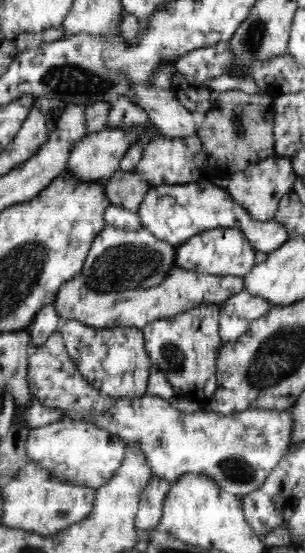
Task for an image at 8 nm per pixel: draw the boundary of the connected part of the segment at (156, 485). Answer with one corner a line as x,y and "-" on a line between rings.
156,476
150,479
138,503
139,511
135,518
135,527
138,530
154,531
154,527
160,524
163,515
162,503
170,487
171,484
165,479

